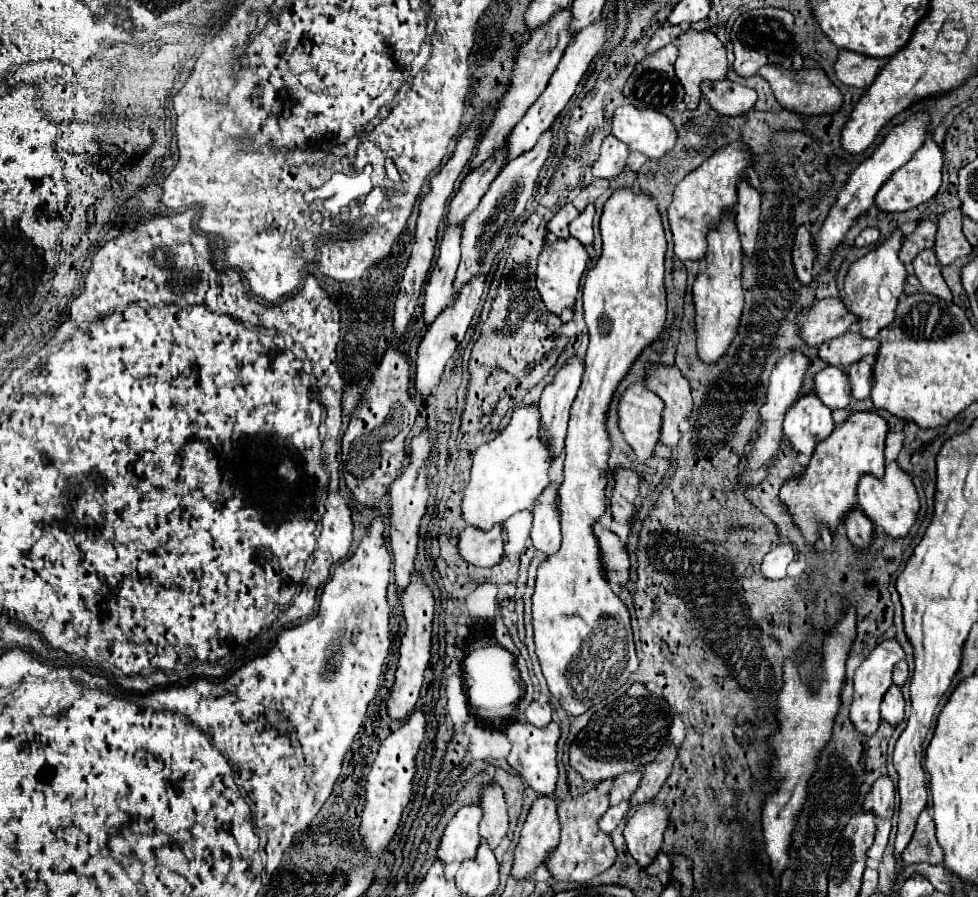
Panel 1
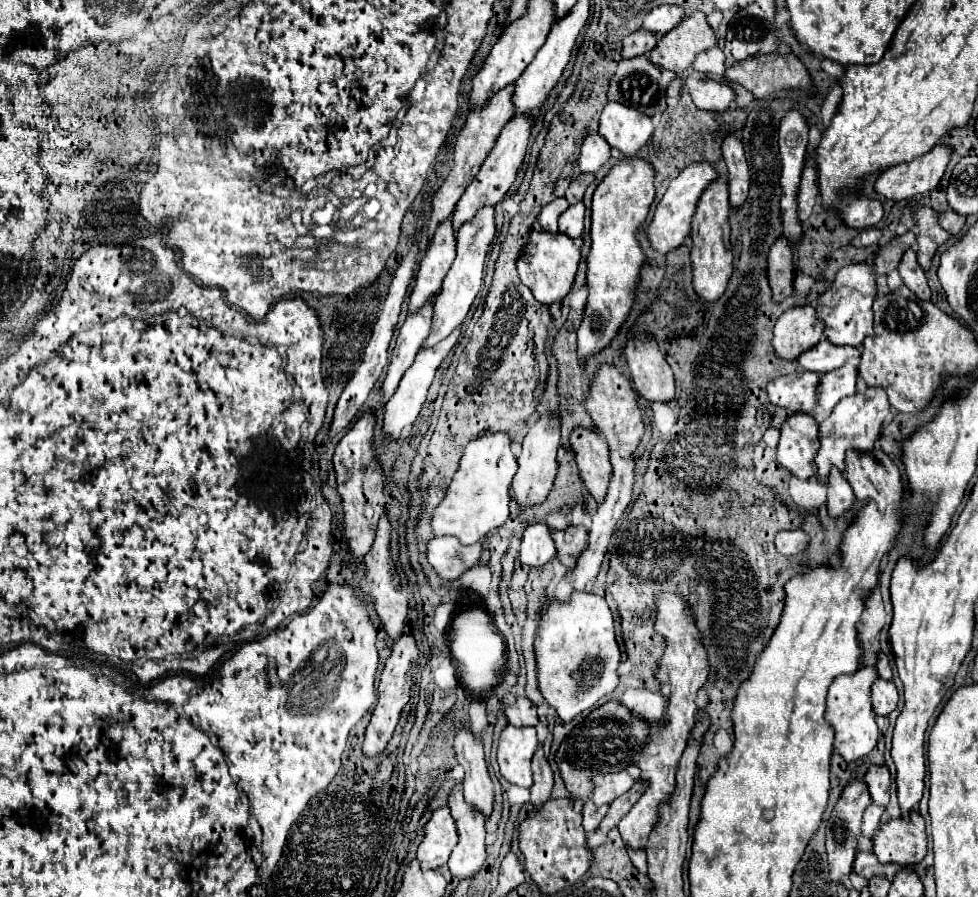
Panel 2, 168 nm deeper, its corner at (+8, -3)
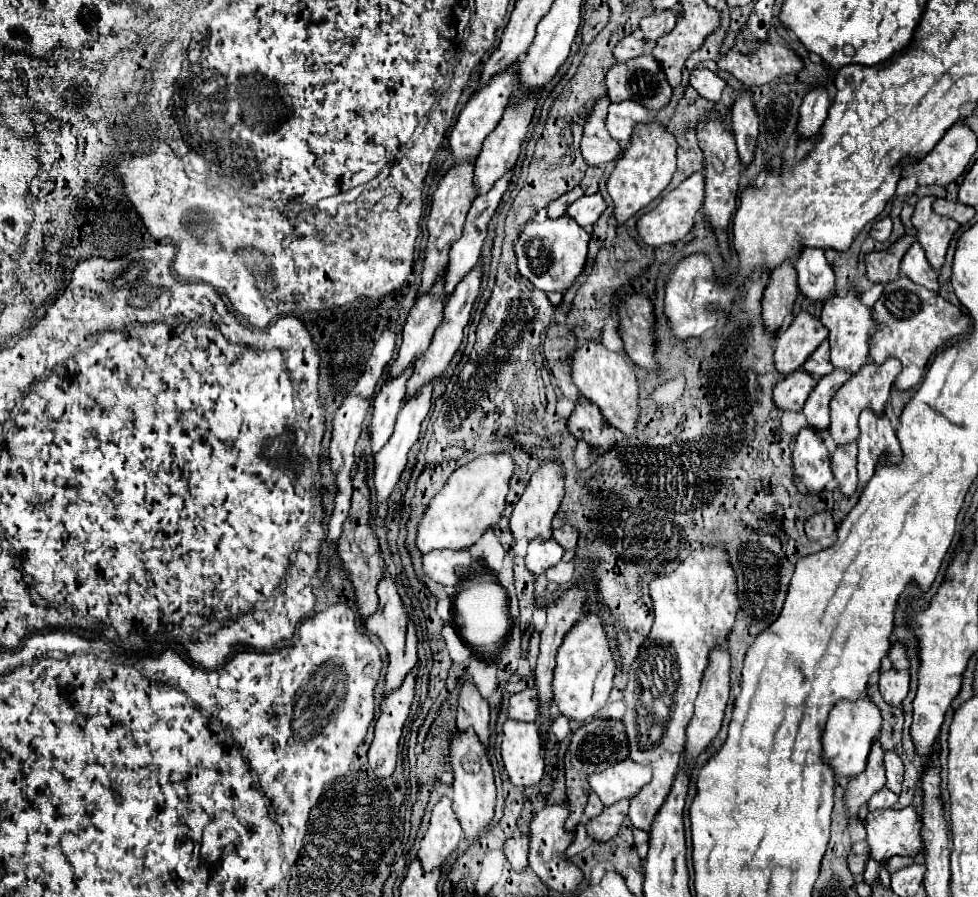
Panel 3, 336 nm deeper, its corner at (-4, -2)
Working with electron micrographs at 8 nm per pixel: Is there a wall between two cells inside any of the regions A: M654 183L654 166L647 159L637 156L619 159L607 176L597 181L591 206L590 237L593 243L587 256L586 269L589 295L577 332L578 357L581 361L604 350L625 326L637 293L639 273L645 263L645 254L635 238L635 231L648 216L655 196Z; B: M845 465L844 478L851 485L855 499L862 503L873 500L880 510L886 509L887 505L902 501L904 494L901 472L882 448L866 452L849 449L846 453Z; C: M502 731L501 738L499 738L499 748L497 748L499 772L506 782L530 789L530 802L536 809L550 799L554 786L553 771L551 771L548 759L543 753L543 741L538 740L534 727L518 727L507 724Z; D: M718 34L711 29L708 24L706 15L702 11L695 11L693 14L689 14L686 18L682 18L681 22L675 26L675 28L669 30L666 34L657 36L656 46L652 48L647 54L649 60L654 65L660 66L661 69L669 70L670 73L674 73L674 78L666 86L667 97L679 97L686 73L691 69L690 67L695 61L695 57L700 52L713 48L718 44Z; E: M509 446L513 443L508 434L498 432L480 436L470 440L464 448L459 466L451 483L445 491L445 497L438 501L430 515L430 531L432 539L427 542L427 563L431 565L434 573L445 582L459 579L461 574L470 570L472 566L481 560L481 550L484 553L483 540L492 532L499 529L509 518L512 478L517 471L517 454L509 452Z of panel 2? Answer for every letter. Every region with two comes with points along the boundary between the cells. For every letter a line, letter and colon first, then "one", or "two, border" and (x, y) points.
A: one
B: one
C: two, border (540, 741), (536, 745), (536, 750), (530, 761), (532, 777), (530, 789)
D: one
E: two, border (432, 537), (454, 536), (463, 544), (472, 544), (477, 541), (482, 542)

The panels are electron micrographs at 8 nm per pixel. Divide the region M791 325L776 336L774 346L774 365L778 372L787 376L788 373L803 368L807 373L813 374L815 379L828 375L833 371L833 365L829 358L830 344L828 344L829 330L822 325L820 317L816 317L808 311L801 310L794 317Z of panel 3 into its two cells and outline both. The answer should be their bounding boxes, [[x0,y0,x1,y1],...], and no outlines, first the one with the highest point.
[[774,310,829,376],[803,339,833,380]]

